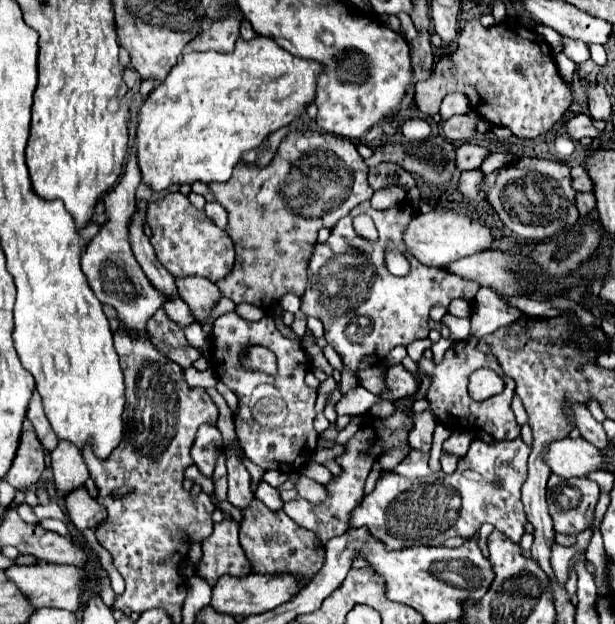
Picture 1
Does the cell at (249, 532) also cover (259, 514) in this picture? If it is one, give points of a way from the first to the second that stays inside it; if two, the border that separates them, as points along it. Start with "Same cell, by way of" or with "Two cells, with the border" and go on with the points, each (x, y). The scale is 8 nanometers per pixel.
Same cell, by way of (258, 524)

